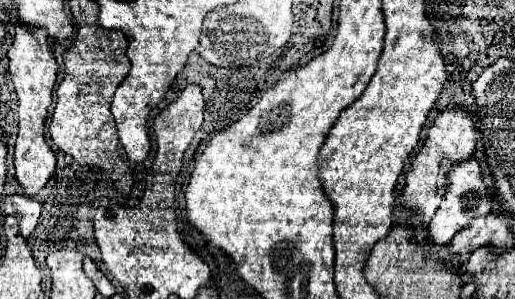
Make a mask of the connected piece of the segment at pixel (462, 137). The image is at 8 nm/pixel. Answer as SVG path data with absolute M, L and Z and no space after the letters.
M448 107L444 109L428 129L426 141L416 153L416 159L412 163L412 169L406 175L406 187L402 193L404 203L408 205L408 211L416 213L422 221L430 221L436 209L440 207L440 199L444 197L446 187L438 187L438 173L440 163L446 159L450 163L456 163L460 159L468 159L474 153L476 147L476 127L472 121L472 113L464 107Z

